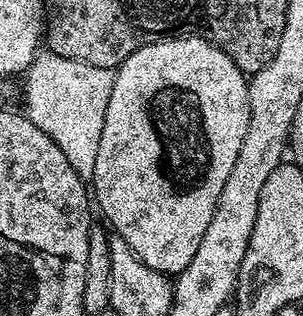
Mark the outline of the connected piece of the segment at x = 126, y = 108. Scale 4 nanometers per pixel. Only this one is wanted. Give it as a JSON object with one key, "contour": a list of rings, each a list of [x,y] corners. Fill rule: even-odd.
{"contour":[[[168,37],[157,43],[150,43],[137,53],[133,53],[115,71],[113,93],[109,93],[109,105],[105,109],[105,125],[101,129],[101,145],[97,145],[97,166],[93,168],[93,177],[89,181],[93,188],[93,199],[97,211],[111,222],[110,230],[119,235],[129,245],[129,249],[149,269],[160,271],[162,275],[174,277],[180,275],[193,261],[197,253],[197,245],[201,245],[201,237],[205,237],[205,229],[209,229],[209,221],[213,221],[213,209],[217,205],[217,197],[221,197],[221,189],[225,189],[225,180],[233,173],[233,165],[241,153],[241,145],[245,141],[245,133],[249,125],[249,86],[248,76],[244,75],[237,65],[221,49],[212,43],[194,37]]]}

